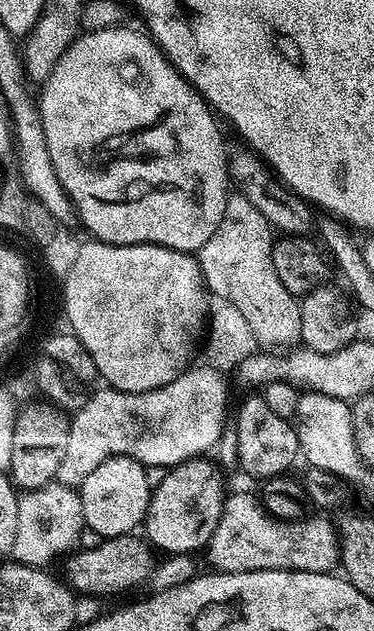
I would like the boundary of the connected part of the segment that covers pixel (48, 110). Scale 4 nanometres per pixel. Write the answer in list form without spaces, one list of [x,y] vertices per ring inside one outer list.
[[[119,27],[78,35],[40,85],[39,107],[51,166],[90,237],[104,244],[158,244],[200,253],[223,219],[223,206],[231,194],[231,155],[225,149],[222,125],[209,103],[173,69],[148,35]]]

